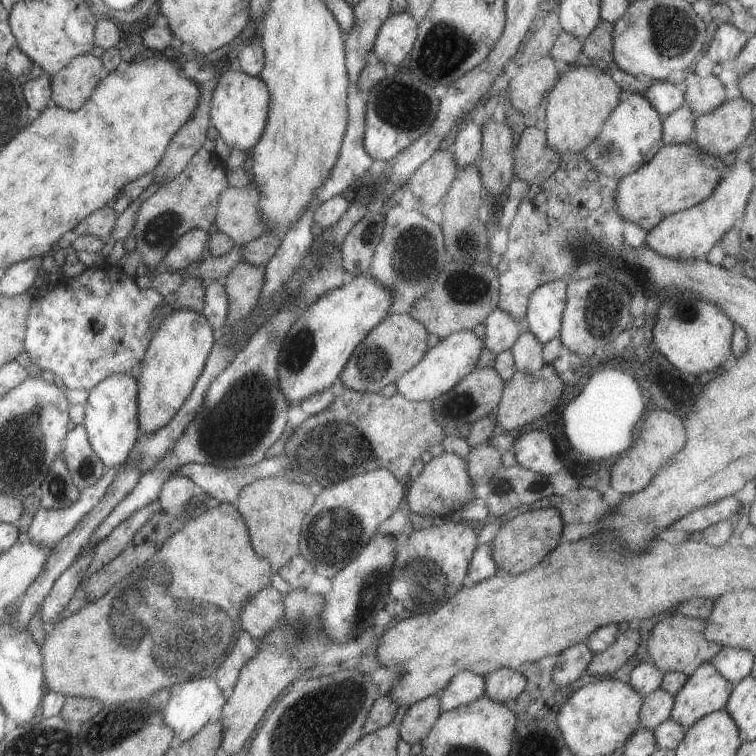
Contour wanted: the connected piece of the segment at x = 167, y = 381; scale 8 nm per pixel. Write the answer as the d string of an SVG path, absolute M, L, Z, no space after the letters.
M190 309L168 311L171 313L153 332L137 379L137 419L140 432L147 435L165 427L186 402L215 343L214 328L202 313Z

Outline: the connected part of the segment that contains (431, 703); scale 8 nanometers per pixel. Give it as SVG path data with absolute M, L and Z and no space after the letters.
M430 695L409 706L398 726L401 739L411 745L420 742L442 713L437 695Z

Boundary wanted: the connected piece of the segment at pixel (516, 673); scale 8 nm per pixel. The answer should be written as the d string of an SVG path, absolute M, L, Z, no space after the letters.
M500 668L489 672L485 677L485 695L496 702L506 704L510 700L516 700L525 690L527 678L521 670Z

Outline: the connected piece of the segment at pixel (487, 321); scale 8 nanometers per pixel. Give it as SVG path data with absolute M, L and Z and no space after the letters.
M494 309L484 320L485 347L496 355L511 348L527 328L504 309Z

